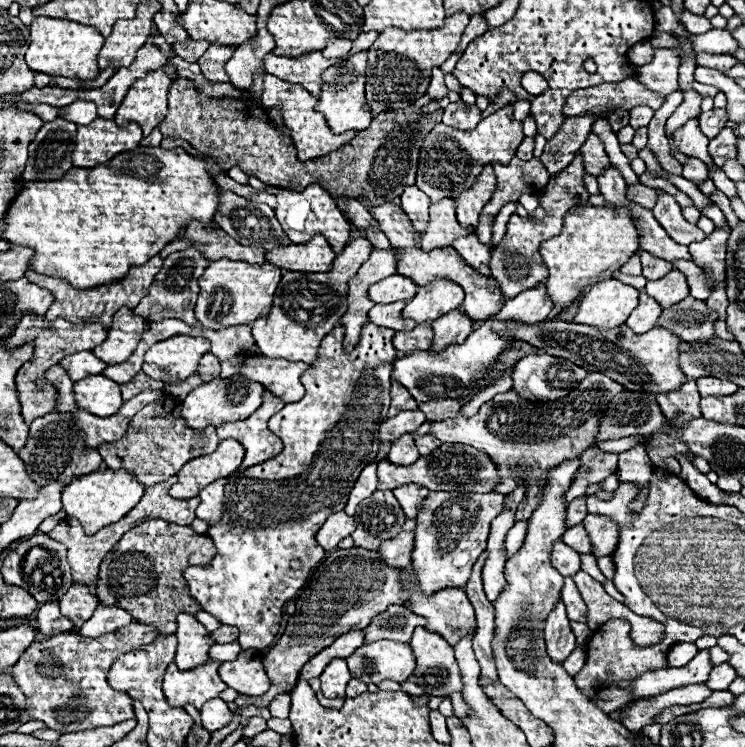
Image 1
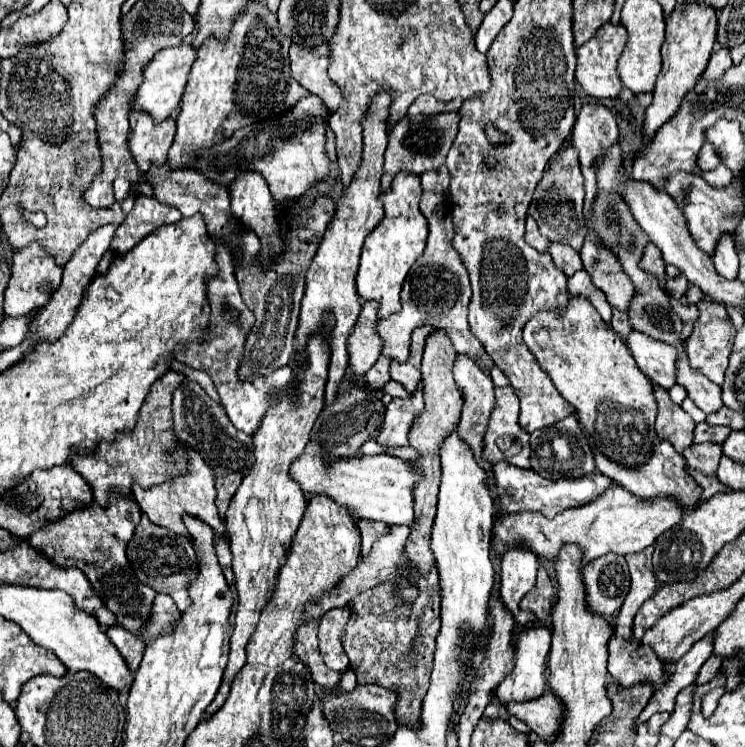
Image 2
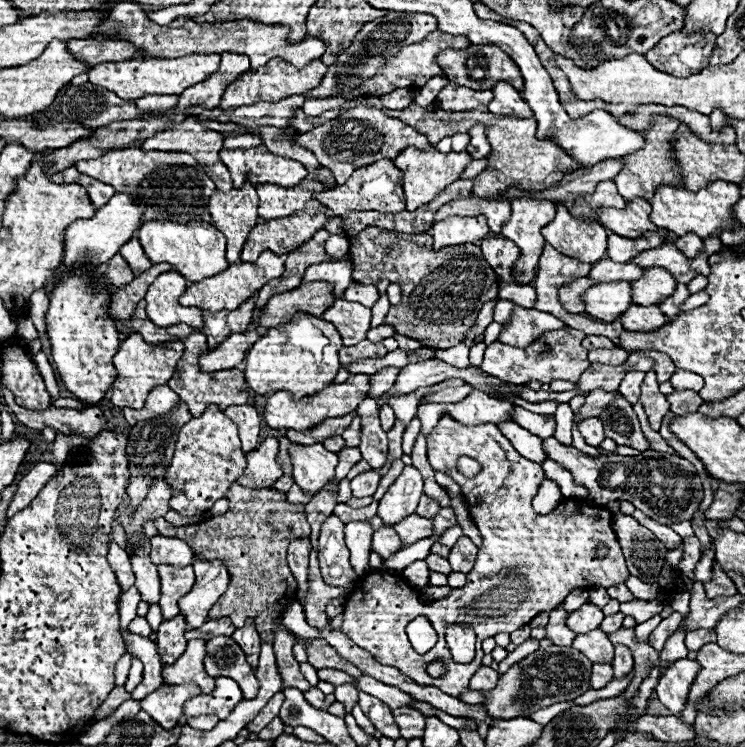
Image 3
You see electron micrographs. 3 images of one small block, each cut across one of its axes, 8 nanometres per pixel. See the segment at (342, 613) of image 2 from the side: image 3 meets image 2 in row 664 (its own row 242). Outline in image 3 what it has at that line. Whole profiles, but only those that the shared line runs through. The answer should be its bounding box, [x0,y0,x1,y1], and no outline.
[326,236,349,259]

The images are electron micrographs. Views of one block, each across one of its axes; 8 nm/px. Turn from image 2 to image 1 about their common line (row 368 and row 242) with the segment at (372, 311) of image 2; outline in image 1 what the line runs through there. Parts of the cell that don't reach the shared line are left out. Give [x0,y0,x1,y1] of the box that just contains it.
[252,238,372,364]

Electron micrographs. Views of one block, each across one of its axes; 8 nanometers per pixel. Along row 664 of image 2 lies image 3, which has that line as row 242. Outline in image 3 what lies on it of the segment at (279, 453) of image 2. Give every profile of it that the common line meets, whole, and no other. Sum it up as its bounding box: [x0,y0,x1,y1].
[208,182,258,264]

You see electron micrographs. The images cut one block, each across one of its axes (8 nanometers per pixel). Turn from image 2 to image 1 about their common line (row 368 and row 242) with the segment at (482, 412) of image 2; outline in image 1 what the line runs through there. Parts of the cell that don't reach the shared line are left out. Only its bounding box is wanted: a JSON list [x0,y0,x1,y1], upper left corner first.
[452,234,490,276]

